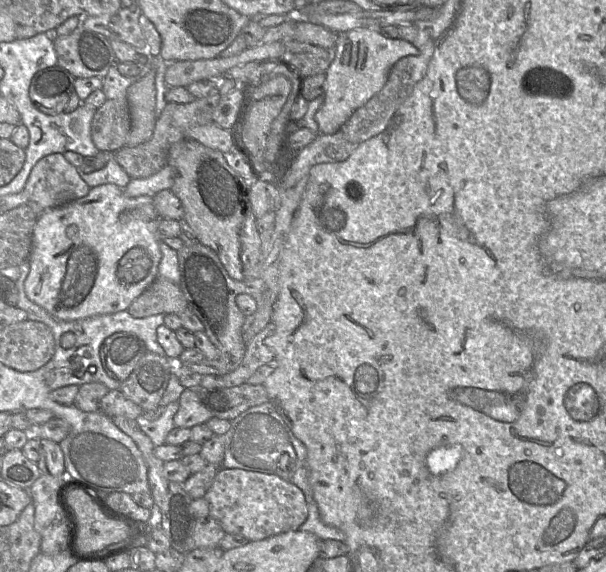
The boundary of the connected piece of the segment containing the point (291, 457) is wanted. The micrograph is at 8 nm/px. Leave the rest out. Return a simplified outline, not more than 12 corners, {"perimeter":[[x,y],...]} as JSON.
{"perimeter":[[270,402],[230,421],[223,468],[277,475],[299,487],[299,530],[344,542],[314,499],[307,448]]}

